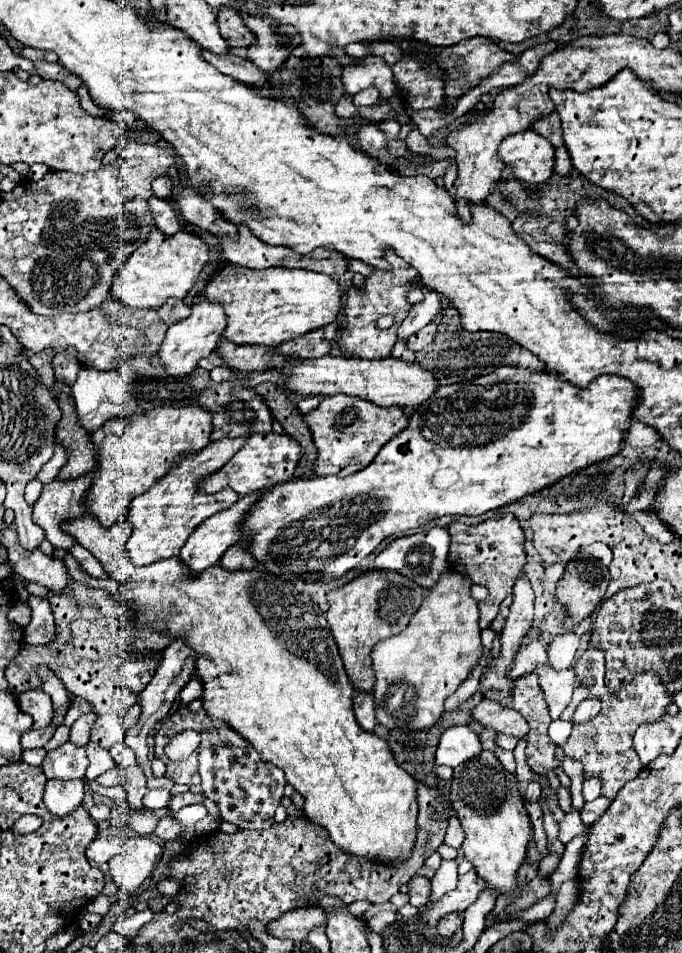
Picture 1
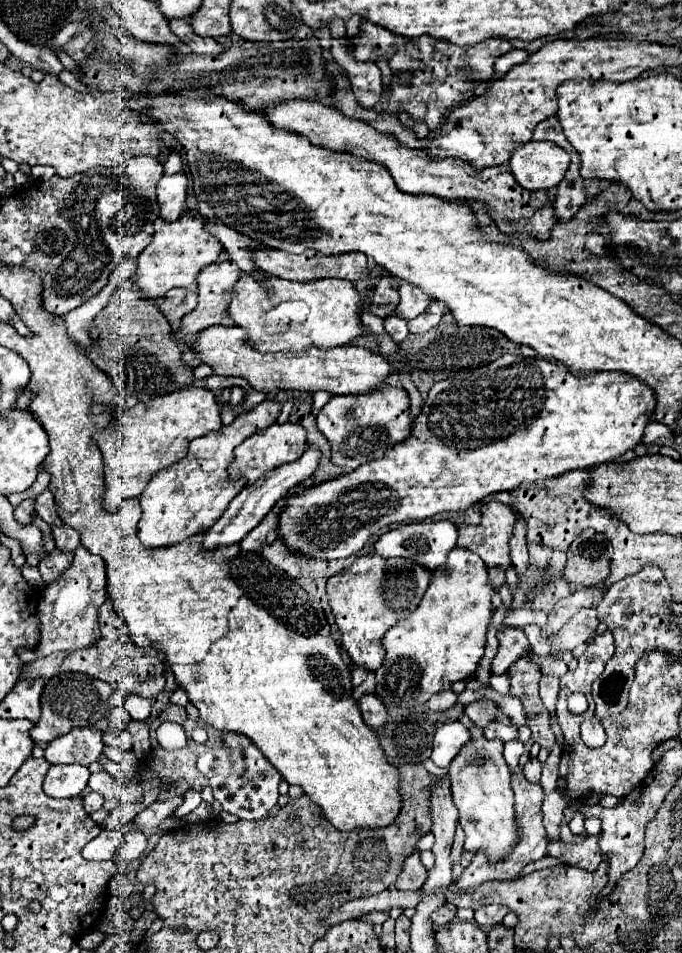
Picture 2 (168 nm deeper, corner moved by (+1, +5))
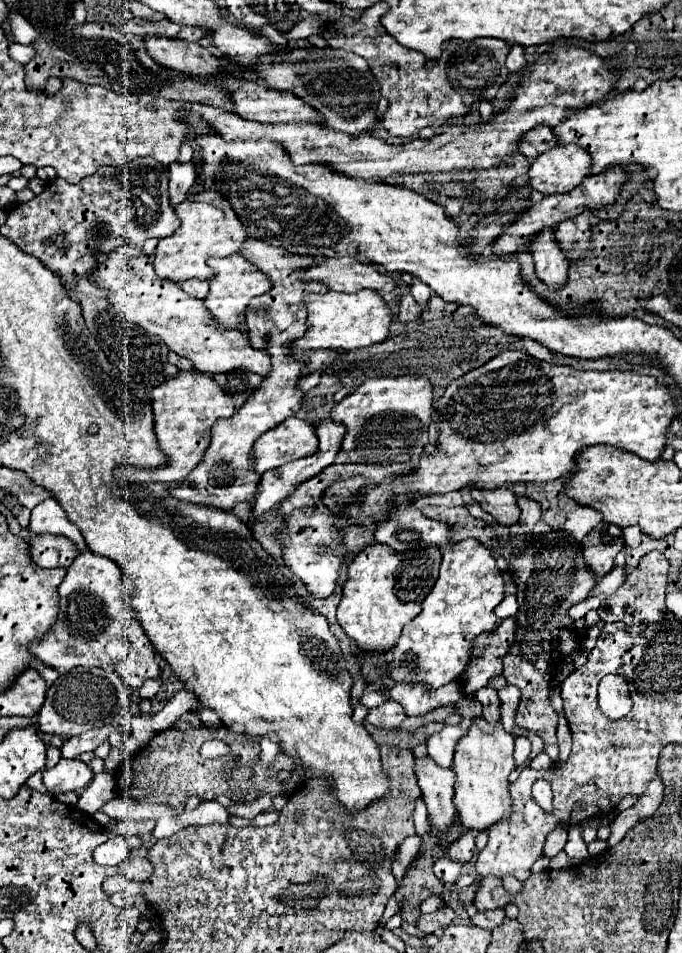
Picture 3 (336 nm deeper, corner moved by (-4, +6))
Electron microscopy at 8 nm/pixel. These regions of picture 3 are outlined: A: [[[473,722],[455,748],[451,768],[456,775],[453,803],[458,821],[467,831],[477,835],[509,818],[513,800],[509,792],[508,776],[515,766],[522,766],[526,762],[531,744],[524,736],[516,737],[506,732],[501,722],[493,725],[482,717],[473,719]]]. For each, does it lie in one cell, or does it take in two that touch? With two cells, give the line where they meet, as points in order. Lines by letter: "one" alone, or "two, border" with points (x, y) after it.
A: two, border (515, 736), (512, 753), (515, 765)

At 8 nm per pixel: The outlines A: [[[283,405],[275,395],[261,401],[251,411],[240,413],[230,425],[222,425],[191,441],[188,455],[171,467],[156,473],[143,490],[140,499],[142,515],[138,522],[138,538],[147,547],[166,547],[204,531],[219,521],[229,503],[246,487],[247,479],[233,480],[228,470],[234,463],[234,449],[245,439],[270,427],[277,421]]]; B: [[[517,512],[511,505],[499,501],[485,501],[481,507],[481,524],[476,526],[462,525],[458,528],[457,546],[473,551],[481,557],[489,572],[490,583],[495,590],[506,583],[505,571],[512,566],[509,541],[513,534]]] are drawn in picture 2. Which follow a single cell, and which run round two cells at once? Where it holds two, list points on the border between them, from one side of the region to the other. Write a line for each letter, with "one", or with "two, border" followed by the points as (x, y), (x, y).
A: one
B: one

